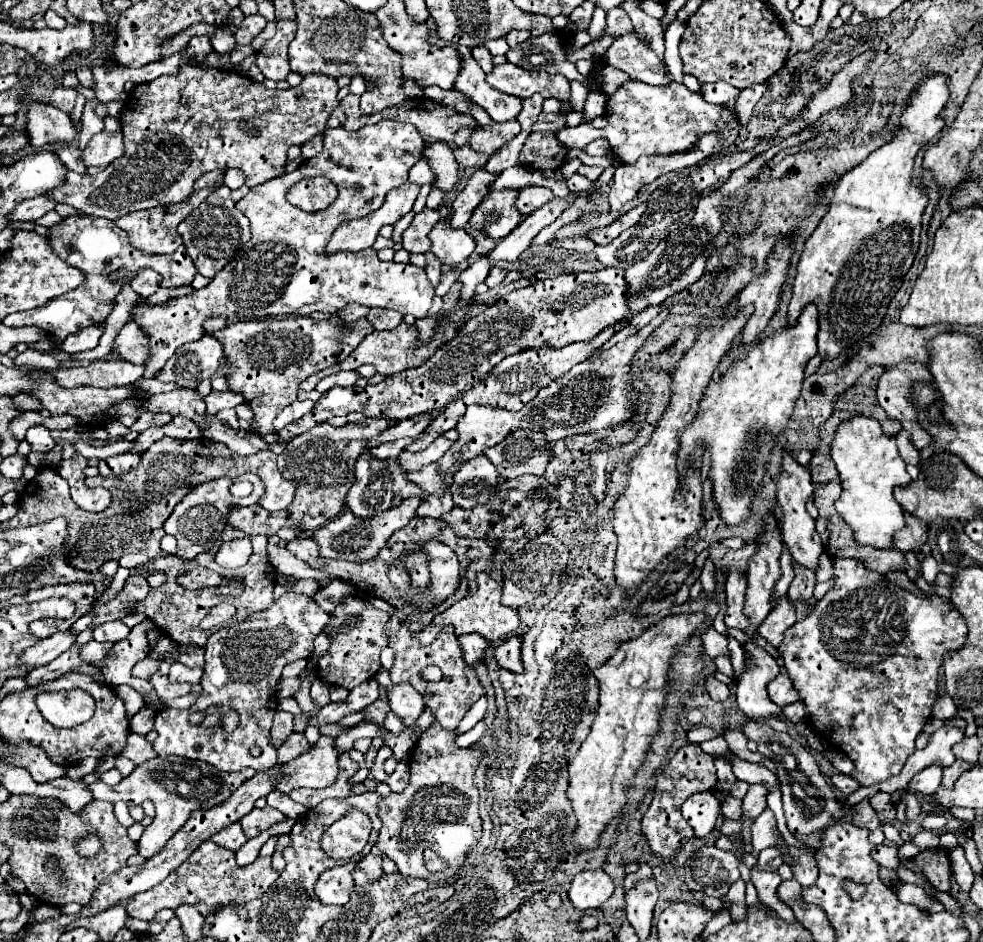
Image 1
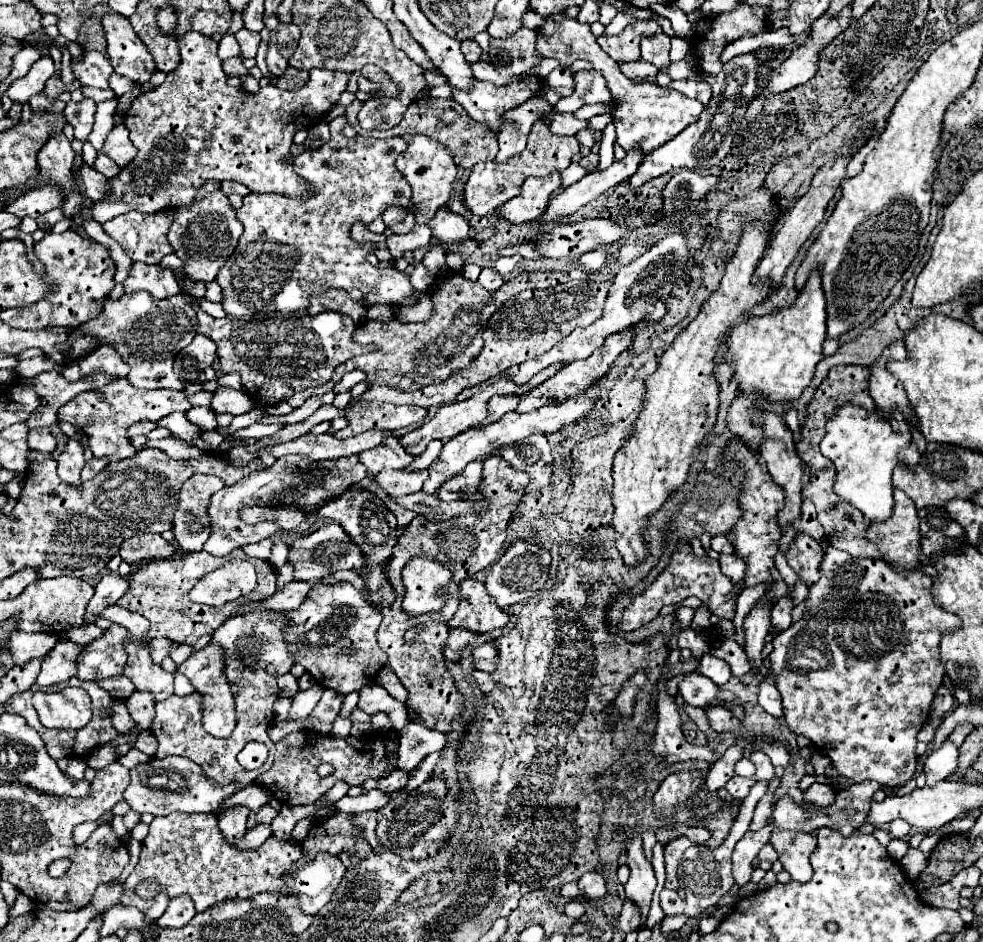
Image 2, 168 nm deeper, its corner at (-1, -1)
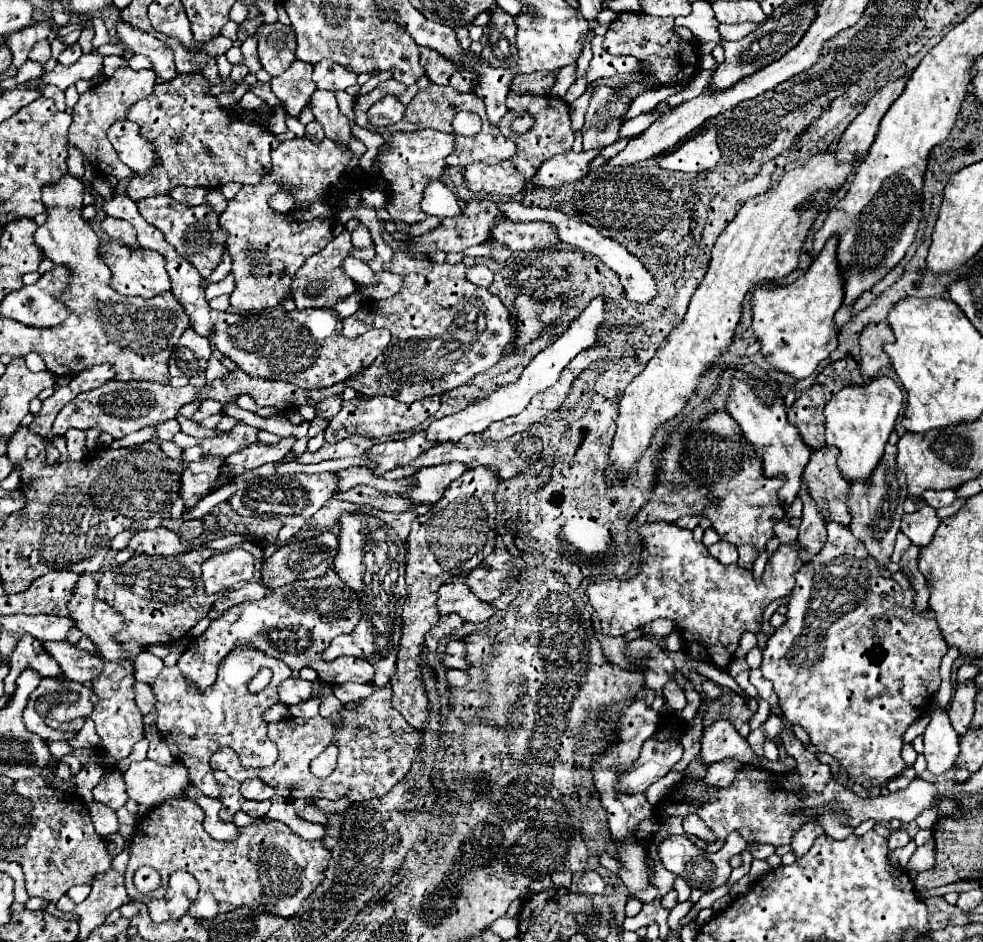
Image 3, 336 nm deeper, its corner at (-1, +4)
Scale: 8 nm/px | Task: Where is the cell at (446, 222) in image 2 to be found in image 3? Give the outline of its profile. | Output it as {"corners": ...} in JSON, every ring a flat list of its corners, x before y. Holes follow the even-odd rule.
{"corners":[[434,180,426,186,424,190,424,198,422,198,422,210,428,216,436,216,436,218,460,218,462,208,456,200,456,196,444,186,444,182]]}

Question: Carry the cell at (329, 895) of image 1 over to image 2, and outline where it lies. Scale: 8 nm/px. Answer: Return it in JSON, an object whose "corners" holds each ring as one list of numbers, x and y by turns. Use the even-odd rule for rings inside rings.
{"corners":[[170,813,164,817,156,817,150,823,150,833,142,841,140,861,124,881,124,895,120,903,134,905,148,919,156,921,164,911,174,893,188,893,194,899,196,911,202,913,214,903,228,899,248,899,258,893,294,893,300,901,300,911,306,915,316,915,332,897,340,879,346,871,342,861,328,853,318,853,314,859,298,865,296,871,288,873,289,865,303,857,301,844,291,840,278,841,276,837,268,837,258,849,240,851,230,845,220,829,216,827,216,817,206,813],[144,879,158,879,162,891,156,899,146,901,134,893,134,887]]}

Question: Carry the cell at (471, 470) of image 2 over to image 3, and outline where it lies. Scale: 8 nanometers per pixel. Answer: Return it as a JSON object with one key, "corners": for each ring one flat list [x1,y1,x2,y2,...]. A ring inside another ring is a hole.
{"corners":[[448,462,432,468,422,468,414,474,418,478,418,488,404,496,408,496,414,504,436,504,444,496,446,488,466,470,468,468,462,462]]}

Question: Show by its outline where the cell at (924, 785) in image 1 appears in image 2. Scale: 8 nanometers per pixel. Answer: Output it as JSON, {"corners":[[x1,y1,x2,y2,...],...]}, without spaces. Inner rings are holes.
{"corners":[[948,739,938,749,930,751,930,755,926,757,926,763,924,763,924,775,926,775,928,785,938,783,940,779,946,779,948,775,956,773,958,757,960,757,958,747]]}

